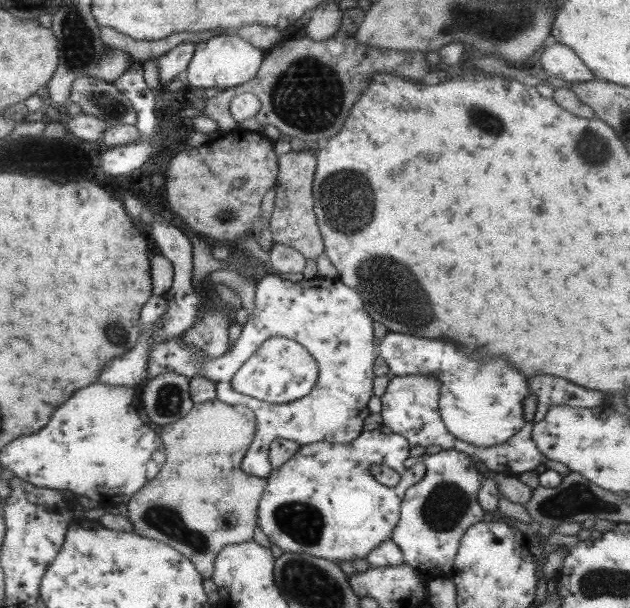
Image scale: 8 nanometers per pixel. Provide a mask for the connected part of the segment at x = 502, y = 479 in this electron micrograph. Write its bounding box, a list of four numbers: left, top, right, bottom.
[472,456,533,505]

